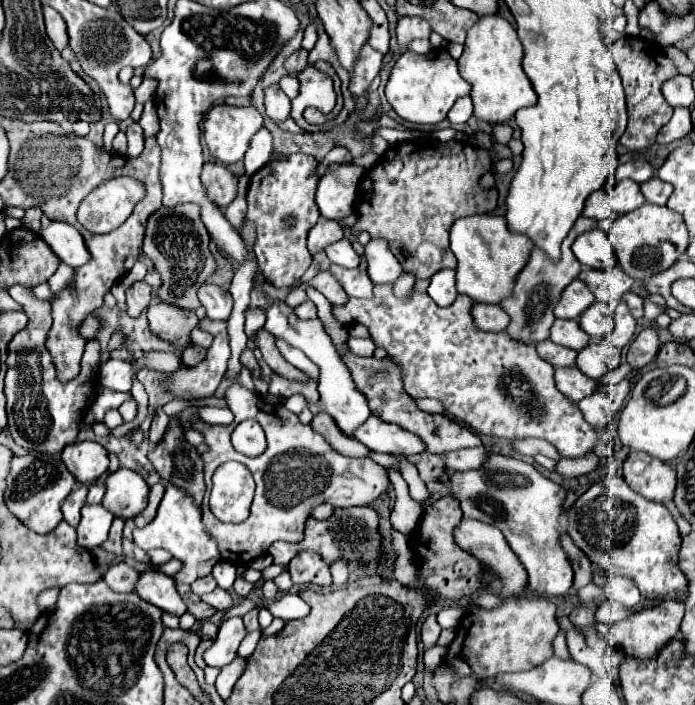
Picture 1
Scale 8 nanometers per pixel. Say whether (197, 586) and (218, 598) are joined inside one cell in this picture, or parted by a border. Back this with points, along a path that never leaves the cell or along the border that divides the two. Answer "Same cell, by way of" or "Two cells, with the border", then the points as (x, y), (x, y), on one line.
Two cells, with the border (200, 598), (202, 595), (207, 595), (208, 593), (211, 593), (214, 589), (216, 589), (217, 586)

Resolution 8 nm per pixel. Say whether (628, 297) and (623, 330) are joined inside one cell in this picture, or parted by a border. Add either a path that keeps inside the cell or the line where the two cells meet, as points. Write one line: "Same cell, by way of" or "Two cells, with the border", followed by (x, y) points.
Two cells, with the border (621, 300), (628, 306), (628, 309), (630, 310), (632, 317), (638, 320)

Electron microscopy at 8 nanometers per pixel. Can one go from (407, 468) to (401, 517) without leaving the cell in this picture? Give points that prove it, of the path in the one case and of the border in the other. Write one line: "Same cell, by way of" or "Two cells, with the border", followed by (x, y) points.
Two cells, with the border (401, 473), (403, 475), (403, 478), (406, 480), (406, 483), (408, 483), (410, 497), (417, 504), (423, 506)

